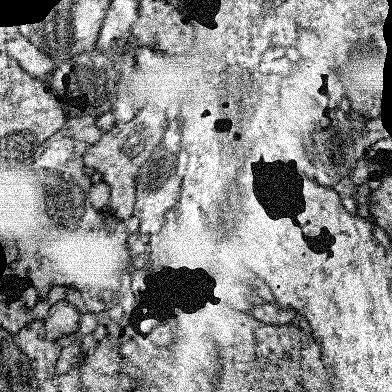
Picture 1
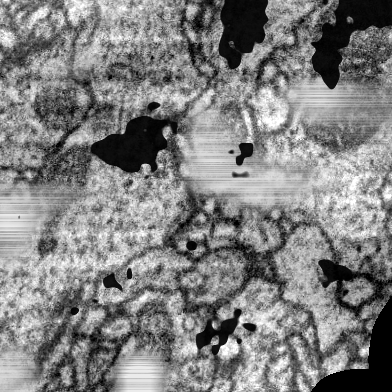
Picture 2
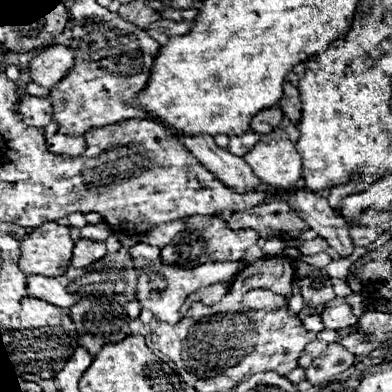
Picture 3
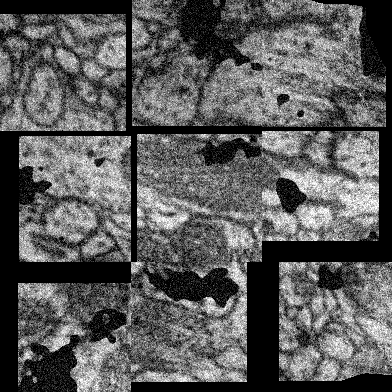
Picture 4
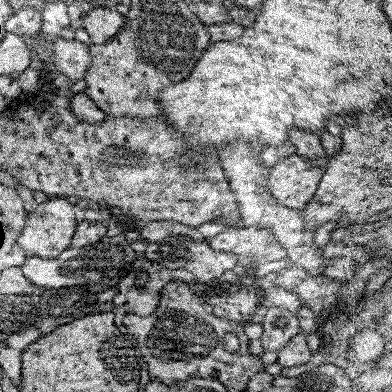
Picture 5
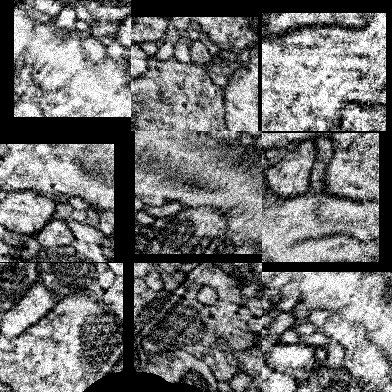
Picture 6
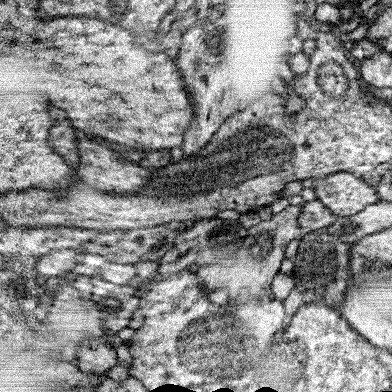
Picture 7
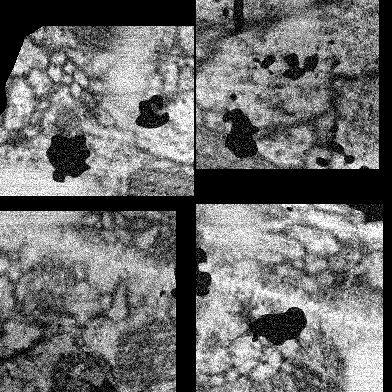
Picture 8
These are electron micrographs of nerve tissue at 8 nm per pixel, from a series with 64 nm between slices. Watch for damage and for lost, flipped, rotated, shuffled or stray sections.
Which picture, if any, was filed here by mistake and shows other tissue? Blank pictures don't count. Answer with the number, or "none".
2

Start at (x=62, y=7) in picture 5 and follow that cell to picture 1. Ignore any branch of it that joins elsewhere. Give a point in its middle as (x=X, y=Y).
(x=224, y=113)

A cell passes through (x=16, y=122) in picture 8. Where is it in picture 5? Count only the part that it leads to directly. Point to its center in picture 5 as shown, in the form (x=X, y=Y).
(x=10, y=57)

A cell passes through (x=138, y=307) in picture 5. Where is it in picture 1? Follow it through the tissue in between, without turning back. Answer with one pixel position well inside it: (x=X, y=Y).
(x=124, y=149)

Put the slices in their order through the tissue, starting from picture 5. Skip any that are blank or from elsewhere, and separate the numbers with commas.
5, 3, 1, 7, 6, 4, 8

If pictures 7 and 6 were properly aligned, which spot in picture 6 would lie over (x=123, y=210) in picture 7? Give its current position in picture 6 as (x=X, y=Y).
(x=272, y=224)

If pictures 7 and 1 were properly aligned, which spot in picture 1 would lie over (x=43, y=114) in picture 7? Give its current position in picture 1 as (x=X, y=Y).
(x=298, y=336)

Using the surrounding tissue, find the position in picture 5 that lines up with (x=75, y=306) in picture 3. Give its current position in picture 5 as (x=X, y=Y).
(x=53, y=285)

